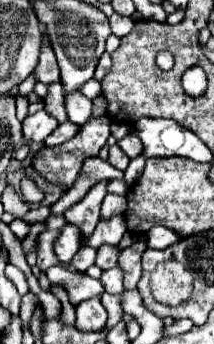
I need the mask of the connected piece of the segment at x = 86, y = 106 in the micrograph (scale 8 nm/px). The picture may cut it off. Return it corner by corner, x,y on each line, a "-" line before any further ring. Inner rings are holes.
80,91
76,93
66,93
64,95
64,105
66,105
66,113
68,113
68,121
82,125
82,121
86,121
92,113
92,101
88,97
84,97

